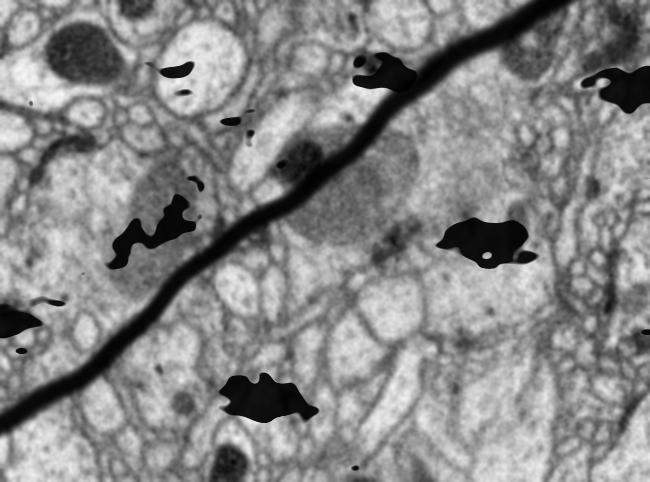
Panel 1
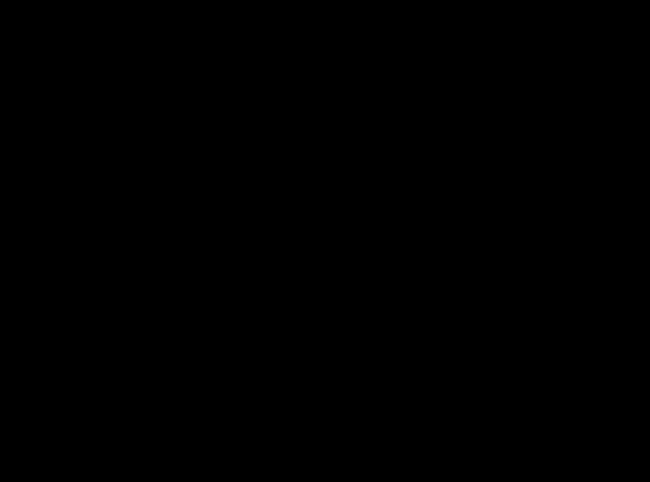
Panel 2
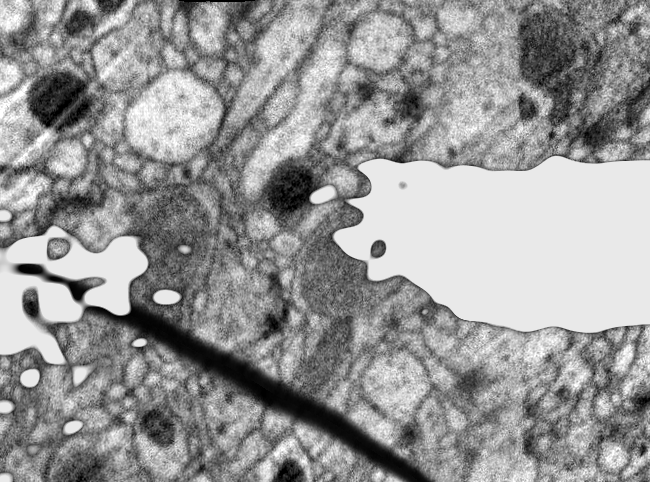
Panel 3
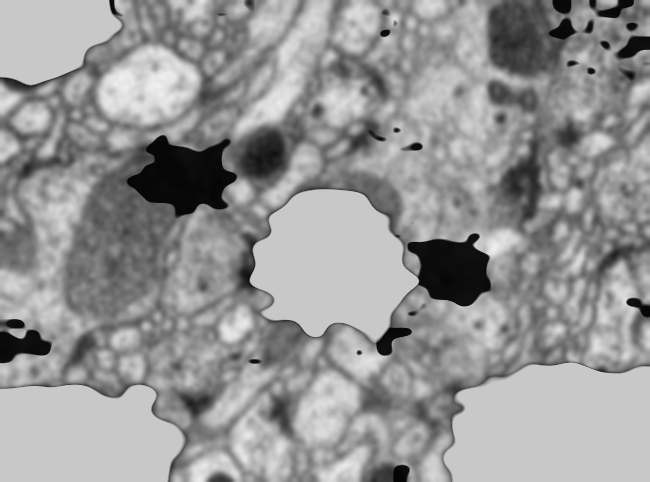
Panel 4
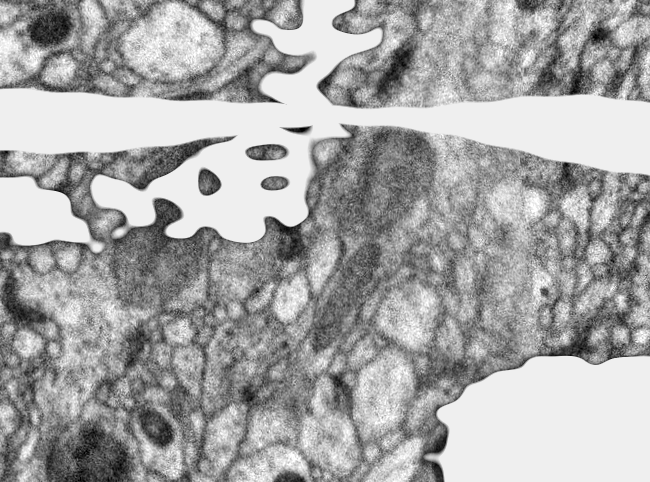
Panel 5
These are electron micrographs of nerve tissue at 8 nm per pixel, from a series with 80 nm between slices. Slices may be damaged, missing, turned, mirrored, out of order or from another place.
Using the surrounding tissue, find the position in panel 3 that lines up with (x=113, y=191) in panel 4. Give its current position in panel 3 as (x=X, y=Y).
(x=143, y=230)

